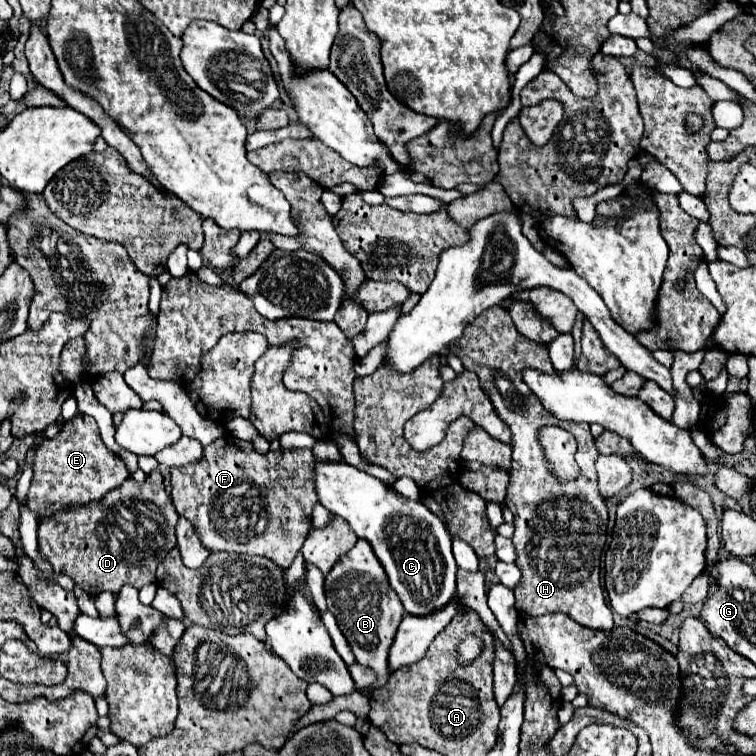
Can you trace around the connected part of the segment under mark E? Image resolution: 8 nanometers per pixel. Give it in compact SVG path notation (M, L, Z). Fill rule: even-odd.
M77 414L55 438L37 446L33 458L33 480L27 492L27 508L37 516L37 522L41 522L55 512L99 502L109 490L117 488L127 478L129 472L121 458L103 444L97 422L87 414Z

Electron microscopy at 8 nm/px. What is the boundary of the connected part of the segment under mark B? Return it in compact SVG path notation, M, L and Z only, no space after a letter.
M357 540L357 544L347 554L343 554L337 566L325 576L325 598L327 608L333 612L339 630L353 648L357 662L373 668L379 680L377 686L383 686L389 678L389 646L395 638L397 626L403 620L405 610L397 594L391 590L383 566L379 564L375 554L371 552L371 546L365 540Z

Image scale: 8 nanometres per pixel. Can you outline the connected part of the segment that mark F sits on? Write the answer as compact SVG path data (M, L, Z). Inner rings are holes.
M225 434L205 446L205 456L199 462L171 468L171 498L179 516L185 516L193 524L207 550L265 556L279 566L289 568L309 534L311 510L317 504L317 494L311 482L311 464L311 450L269 450L267 454L259 454L253 450L251 442Z

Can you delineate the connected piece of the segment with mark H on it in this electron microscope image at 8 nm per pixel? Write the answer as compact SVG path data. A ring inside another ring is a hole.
M491 306L491 310L483 310L471 326L463 332L463 338L459 342L451 344L449 350L457 354L463 362L463 366L479 376L479 382L489 394L491 404L495 406L495 412L503 422L511 428L511 482L509 482L509 492L505 504L509 510L515 514L515 534L513 534L513 544L517 548L517 566L521 570L521 580L513 588L515 592L515 606L517 612L523 616L543 616L543 614L555 614L555 612L565 612L567 616L575 618L575 622L593 628L593 630L613 630L615 622L611 618L611 610L605 606L605 598L601 592L599 584L599 568L601 568L601 552L605 546L607 538L607 508L605 500L601 498L597 490L597 472L595 472L595 460L599 456L597 446L593 442L593 436L589 432L587 424L575 424L575 422L561 422L553 418L541 402L535 398L535 394L527 388L525 382L521 382L521 368L523 366L547 366L547 374L553 374L553 366L549 360L547 346L529 342L523 334L515 330L515 324L505 308ZM541 426L559 426L575 434L577 440L577 464L579 464L579 474L573 482L561 482L553 478L549 468L545 466L545 458L541 454L541 444L537 440L537 432Z

